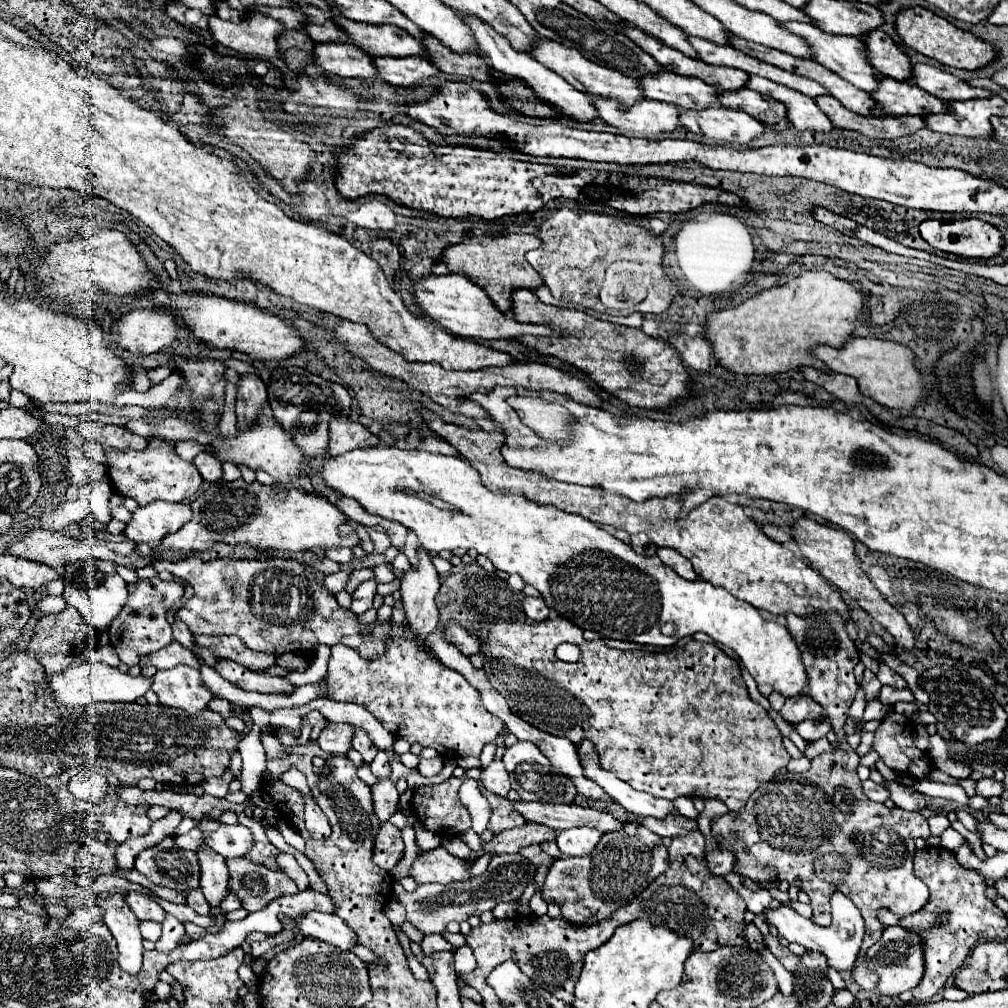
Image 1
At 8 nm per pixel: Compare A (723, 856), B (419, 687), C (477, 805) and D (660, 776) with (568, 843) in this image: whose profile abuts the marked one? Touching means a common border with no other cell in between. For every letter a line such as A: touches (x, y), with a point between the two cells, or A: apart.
A: apart
B: apart
C: apart
D: apart

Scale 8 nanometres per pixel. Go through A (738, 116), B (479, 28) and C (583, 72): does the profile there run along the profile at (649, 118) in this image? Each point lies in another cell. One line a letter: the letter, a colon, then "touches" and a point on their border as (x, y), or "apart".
A: touches (678, 117)
B: touches (592, 103)
C: touches (614, 97)

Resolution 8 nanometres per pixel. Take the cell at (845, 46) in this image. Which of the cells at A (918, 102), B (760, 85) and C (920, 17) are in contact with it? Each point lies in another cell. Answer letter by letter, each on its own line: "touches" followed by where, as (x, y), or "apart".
A: touches (876, 85)
B: apart
C: apart

